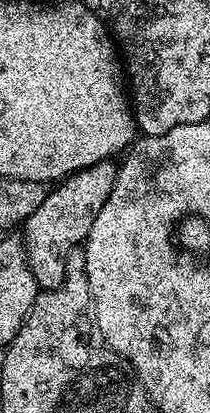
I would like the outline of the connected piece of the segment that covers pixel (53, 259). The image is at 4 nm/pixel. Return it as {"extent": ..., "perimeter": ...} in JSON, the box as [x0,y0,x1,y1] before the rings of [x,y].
{"extent":[24,160,118,290],"perimeter":[[[110,160],[78,170],[47,189],[44,204],[28,216],[24,223],[26,262],[42,290],[54,290],[64,280],[68,256],[79,249],[85,243],[88,232],[92,232],[92,220],[96,220],[104,200],[112,196],[112,184],[116,184],[117,175],[118,166]]]}

